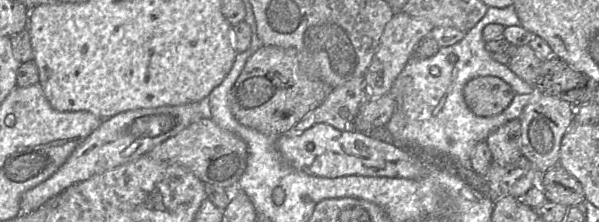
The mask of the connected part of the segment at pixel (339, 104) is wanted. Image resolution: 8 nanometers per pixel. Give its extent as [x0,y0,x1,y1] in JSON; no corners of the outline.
[285,78,366,134]

